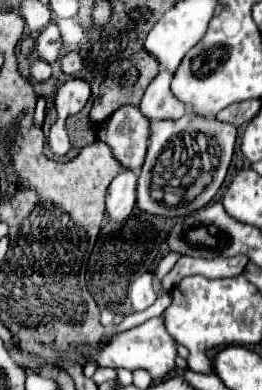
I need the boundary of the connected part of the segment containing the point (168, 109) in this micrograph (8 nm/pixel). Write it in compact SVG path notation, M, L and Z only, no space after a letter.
M164 70L150 82L146 94L140 102L140 112L150 120L178 120L184 116L186 106L176 102L170 92L172 74L164 74Z

